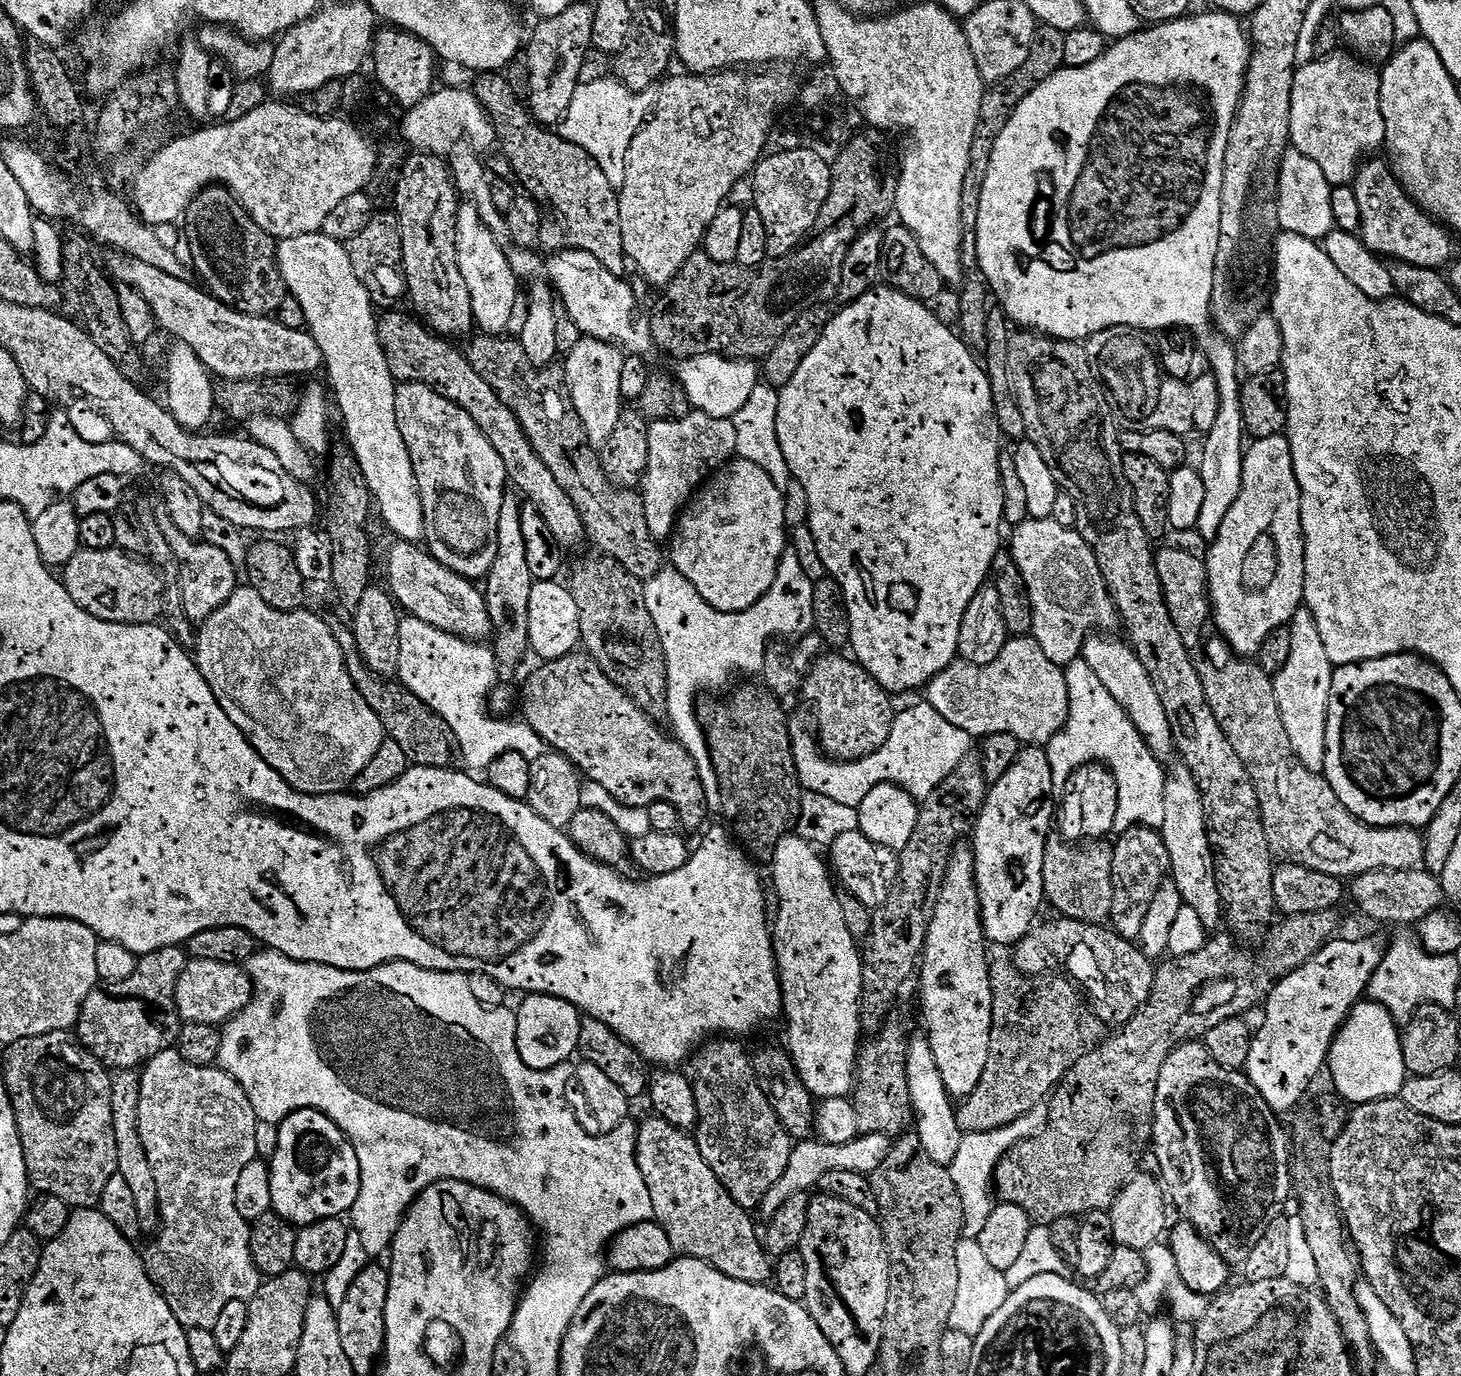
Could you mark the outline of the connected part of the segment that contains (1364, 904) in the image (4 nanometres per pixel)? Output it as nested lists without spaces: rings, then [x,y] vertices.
[[[1423,867],[1410,870],[1374,870],[1370,874],[1362,874],[1355,877],[1350,884],[1350,900],[1356,903],[1356,908],[1368,920],[1376,924],[1412,924],[1418,926],[1422,918],[1426,918],[1432,912],[1441,911],[1445,903],[1444,886],[1440,883],[1439,876],[1433,876]]]

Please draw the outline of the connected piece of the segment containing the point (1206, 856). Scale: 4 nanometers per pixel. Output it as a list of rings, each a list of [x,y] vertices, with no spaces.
[[[1182,762],[1167,769],[1162,794],[1162,822],[1158,829],[1164,839],[1171,883],[1176,885],[1183,907],[1195,910],[1202,918],[1202,926],[1216,930],[1224,916],[1224,904],[1216,881],[1216,861],[1204,813],[1202,794],[1198,790],[1192,771]]]

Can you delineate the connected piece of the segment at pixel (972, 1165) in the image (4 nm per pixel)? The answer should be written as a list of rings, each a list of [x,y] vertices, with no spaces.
[[[996,1128],[993,1132],[970,1132],[962,1138],[962,1146],[958,1146],[958,1155],[950,1166],[954,1186],[962,1198],[964,1211],[963,1238],[979,1241],[982,1229],[994,1207],[994,1175],[1001,1157],[1014,1143],[1013,1129]]]

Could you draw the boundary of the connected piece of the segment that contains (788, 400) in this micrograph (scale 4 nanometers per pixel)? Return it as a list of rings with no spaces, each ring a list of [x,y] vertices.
[[[887,286],[873,288],[872,291],[862,294],[862,298],[858,298],[853,304],[843,305],[839,309],[841,312],[837,311],[833,315],[831,322],[822,334],[822,338],[818,338],[818,346],[814,346],[814,350],[810,350],[810,354],[806,354],[806,362],[802,362],[802,366],[798,366],[798,374],[794,374],[794,378],[790,378],[790,382],[785,388],[779,389],[778,442],[782,442],[782,454],[786,454],[787,471],[792,472],[791,475],[802,482],[802,486],[806,490],[806,498],[810,498],[807,526],[814,534],[814,542],[818,542],[818,554],[822,554],[822,562],[826,566],[828,576],[836,580],[838,586],[842,586],[842,594],[846,598],[848,617],[850,618],[850,649],[852,648],[853,652],[851,652],[851,655],[856,663],[862,665],[889,694],[912,692],[915,688],[923,689],[936,675],[954,663],[958,656],[958,634],[962,630],[962,618],[966,606],[972,601],[974,594],[978,594],[978,590],[989,579],[994,558],[1002,550],[1002,544],[1000,544],[1000,528],[1002,529],[1004,524],[1004,495],[1000,485],[1000,454],[1002,451],[1000,440],[1002,441],[1002,433],[994,414],[994,402],[992,401],[988,373],[985,365],[981,361],[980,364],[976,361],[979,359],[974,355],[972,349],[964,343],[963,339],[953,329],[952,333],[928,308],[931,307],[925,301],[910,298],[896,288]]]

